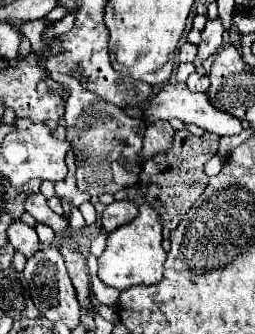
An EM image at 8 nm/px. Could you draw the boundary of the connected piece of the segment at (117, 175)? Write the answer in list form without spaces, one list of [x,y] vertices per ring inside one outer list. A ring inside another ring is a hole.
[[[71,75],[55,77],[69,87],[69,99],[65,105],[65,127],[67,141],[71,143],[77,159],[77,189],[89,195],[117,193],[139,181],[141,173],[141,151],[147,125],[141,119],[129,117],[123,109],[109,105],[93,91],[85,89],[81,81]]]

